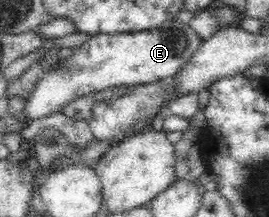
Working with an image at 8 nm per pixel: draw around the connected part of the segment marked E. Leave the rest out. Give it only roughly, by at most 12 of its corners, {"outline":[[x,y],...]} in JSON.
{"outline":[[178,18],[96,34],[48,72],[25,117],[173,77],[204,41]]}

